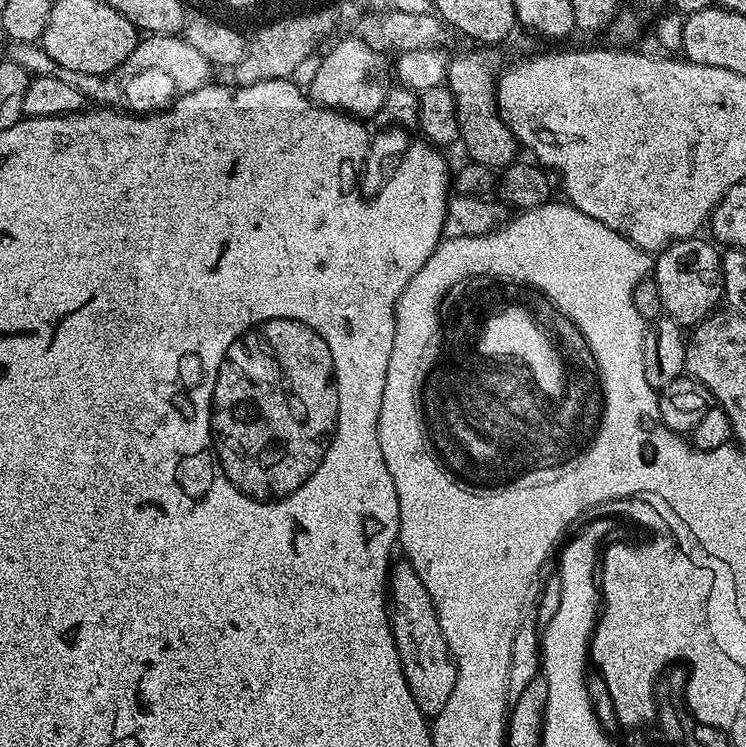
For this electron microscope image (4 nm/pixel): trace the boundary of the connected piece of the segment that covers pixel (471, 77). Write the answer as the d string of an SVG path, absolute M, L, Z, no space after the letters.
M491 51L472 52L469 56L449 59L446 86L456 103L456 121L460 124L460 140L468 151L467 159L493 170L503 170L517 159L516 136L496 111L496 85L492 72Z

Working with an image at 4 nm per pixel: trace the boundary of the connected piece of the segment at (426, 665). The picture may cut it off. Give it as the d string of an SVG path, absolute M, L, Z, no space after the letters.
M406 562L399 563L393 563L390 568L390 619L394 642L398 646L410 694L414 694L414 702L418 702L418 710L422 710L425 718L435 718L442 714L454 691L456 663L446 646L442 626L438 626L436 602L430 598L426 586L422 586L422 578L418 578L416 571Z

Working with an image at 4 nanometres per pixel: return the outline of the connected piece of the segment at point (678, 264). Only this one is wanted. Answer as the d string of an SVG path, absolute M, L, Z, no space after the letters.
M695 236L672 241L657 253L654 260L654 279L664 312L681 326L695 326L712 315L724 294L721 253L711 241L701 238Z

